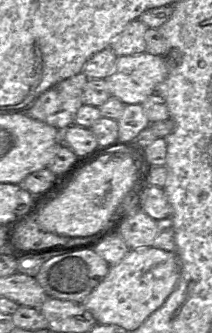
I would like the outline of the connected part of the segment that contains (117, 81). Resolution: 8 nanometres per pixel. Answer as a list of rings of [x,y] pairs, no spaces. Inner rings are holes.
[[[143,52],[133,55],[118,56],[114,72],[104,78],[107,80],[112,96],[120,99],[124,104],[142,104],[157,86],[165,80],[168,74],[166,58]]]

